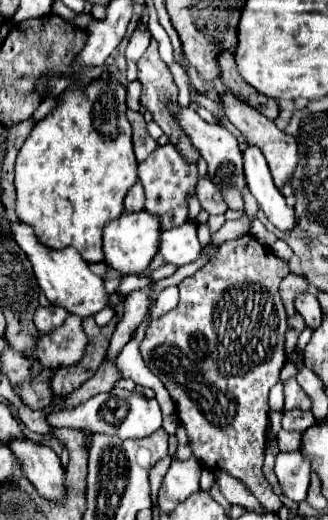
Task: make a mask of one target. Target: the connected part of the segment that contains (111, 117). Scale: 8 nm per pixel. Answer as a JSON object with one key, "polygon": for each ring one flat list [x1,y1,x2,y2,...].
{"polygon":[[108,68,102,76,84,86,72,84,56,98,54,110,40,120,16,158,16,214,22,222,34,226,36,236,50,248,74,246,84,260,100,262,102,230,104,226,124,212,124,196,138,182,136,158,132,150,132,126,126,118,126,84,118,82,118,68]]}

